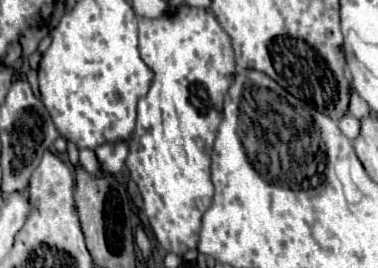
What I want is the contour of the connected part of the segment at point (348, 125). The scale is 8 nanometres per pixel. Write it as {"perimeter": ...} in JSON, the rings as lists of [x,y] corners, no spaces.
{"perimeter":[[[344,114],[344,116],[338,120],[338,126],[340,126],[340,130],[342,130],[350,140],[354,140],[354,138],[358,136],[358,132],[360,132],[358,118],[354,118],[354,116],[350,116],[350,114]]]}

